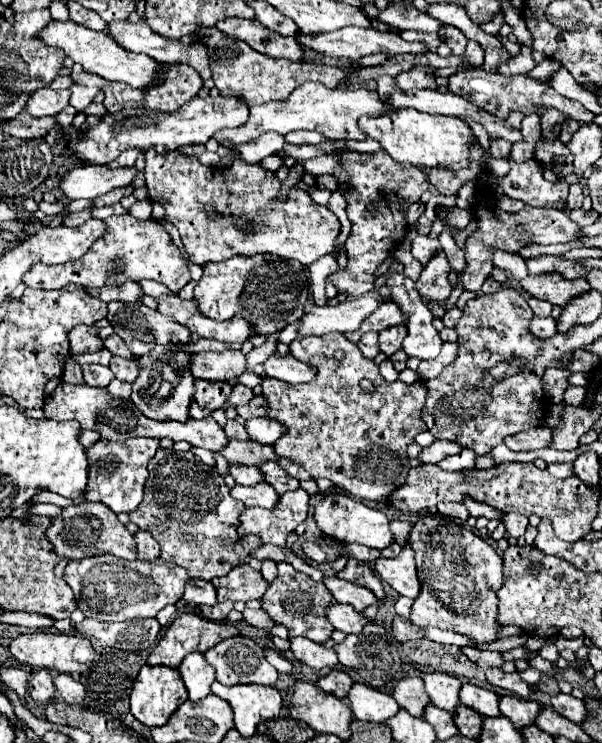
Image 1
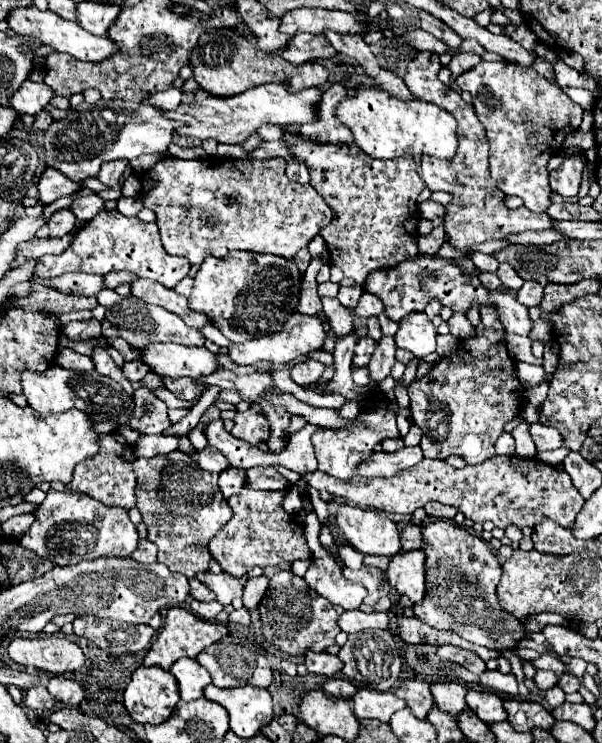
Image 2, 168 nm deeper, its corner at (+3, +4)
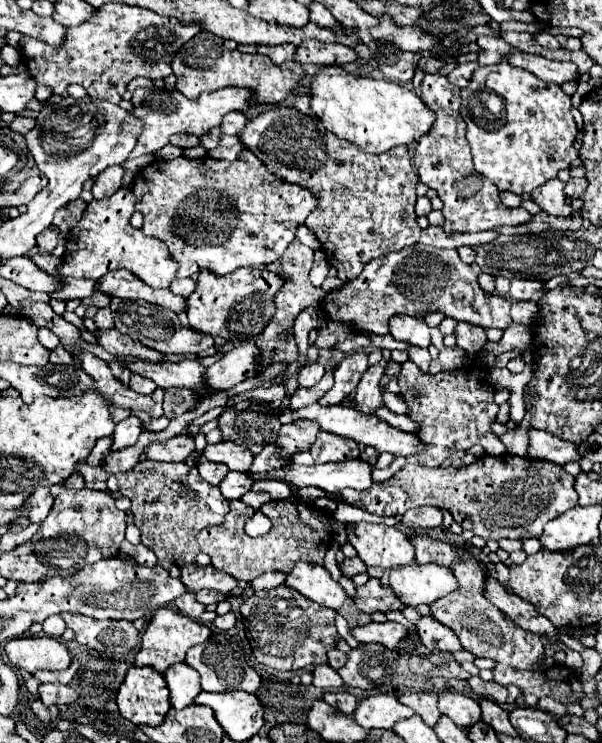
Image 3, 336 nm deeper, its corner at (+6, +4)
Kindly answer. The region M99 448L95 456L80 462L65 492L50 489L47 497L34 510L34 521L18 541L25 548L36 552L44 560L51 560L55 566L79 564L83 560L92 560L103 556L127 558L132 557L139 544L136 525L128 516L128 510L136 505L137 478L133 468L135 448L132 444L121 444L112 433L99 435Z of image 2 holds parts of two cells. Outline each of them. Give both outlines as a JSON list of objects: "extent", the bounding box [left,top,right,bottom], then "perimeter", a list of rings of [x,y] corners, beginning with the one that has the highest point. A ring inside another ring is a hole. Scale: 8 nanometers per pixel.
[{"extent":[67,433,137,511],"perimeter":[[[112,433],[100,434],[97,443],[99,448],[95,456],[80,462],[75,467],[72,480],[67,487],[95,498],[105,506],[121,507],[128,511],[136,505],[137,478],[133,468],[136,459],[135,448],[132,444],[121,444],[115,440]]]},{"extent":[18,487,139,566],"perimeter":[[[66,487],[65,492],[50,489],[47,497],[34,510],[34,521],[18,541],[25,548],[36,552],[44,560],[51,560],[55,566],[79,564],[83,560],[92,560],[103,556],[127,558],[132,557],[139,544],[136,525],[131,521],[128,512],[121,507],[108,507],[95,498],[84,495]]]}]

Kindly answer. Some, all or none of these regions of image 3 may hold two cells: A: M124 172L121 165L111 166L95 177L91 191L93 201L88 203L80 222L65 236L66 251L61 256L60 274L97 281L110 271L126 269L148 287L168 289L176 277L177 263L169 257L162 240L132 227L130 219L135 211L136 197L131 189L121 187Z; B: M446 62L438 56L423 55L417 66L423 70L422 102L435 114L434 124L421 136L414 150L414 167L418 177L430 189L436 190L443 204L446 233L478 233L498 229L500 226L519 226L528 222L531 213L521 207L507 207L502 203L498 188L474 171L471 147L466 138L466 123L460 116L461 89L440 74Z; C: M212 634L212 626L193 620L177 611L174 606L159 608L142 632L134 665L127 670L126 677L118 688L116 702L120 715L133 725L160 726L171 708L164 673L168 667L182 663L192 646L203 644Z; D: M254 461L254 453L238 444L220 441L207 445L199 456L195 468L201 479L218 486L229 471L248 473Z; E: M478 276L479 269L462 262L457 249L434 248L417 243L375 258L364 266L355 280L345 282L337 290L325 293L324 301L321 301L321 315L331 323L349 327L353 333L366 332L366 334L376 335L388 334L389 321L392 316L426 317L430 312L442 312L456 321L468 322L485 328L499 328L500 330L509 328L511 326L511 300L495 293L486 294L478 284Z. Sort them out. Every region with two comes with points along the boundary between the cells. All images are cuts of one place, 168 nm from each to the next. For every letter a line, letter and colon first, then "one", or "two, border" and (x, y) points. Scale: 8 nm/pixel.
A: two, border (121, 187), (106, 198), (93, 200)
B: one
C: two, border (133, 665), (147, 665), (163, 674)
D: two, border (203, 452), (210, 460), (222, 462), (229, 470)
E: one

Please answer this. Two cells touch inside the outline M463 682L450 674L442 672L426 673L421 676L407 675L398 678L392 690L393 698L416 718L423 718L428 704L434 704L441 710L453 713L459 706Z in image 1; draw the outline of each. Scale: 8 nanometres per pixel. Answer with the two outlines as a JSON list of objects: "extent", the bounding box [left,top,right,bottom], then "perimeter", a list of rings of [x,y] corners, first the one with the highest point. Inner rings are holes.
[{"extent":[421,672,463,713],"perimeter":[[[432,672],[421,675],[427,695],[430,695],[431,704],[453,713],[454,709],[459,706],[463,682],[450,674],[442,672]]]},{"extent":[392,675,431,718],"perimeter":[[[407,675],[407,677],[398,678],[392,695],[401,709],[416,718],[423,718],[426,707],[431,703],[430,695],[427,695],[420,676]]]}]

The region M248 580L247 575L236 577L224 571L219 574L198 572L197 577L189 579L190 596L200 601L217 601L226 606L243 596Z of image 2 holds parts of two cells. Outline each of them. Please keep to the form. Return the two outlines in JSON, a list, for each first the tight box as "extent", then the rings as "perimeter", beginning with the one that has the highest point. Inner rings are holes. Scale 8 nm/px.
[{"extent":[196,571,249,606],"perimeter":[[[222,571],[219,574],[213,572],[198,572],[196,577],[202,584],[216,594],[216,601],[226,606],[236,598],[242,597],[249,576],[236,577]]]},{"extent":[189,577,216,601],"perimeter":[[[196,577],[189,579],[190,582],[190,596],[200,601],[216,601],[216,594],[205,584],[202,584]]]}]

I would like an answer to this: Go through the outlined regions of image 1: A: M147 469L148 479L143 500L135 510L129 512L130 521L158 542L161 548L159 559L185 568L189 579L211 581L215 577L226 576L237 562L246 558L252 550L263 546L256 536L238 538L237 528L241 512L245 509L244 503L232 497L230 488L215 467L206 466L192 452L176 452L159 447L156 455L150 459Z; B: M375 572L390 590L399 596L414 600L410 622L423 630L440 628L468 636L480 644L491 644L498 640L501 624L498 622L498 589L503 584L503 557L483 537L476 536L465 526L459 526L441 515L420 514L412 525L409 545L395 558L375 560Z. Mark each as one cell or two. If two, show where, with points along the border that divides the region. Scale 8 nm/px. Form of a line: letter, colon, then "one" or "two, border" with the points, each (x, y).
A: one
B: two, border (409, 544), (409, 547), (414, 552), (414, 562), (420, 584), (419, 594), (414, 600)

